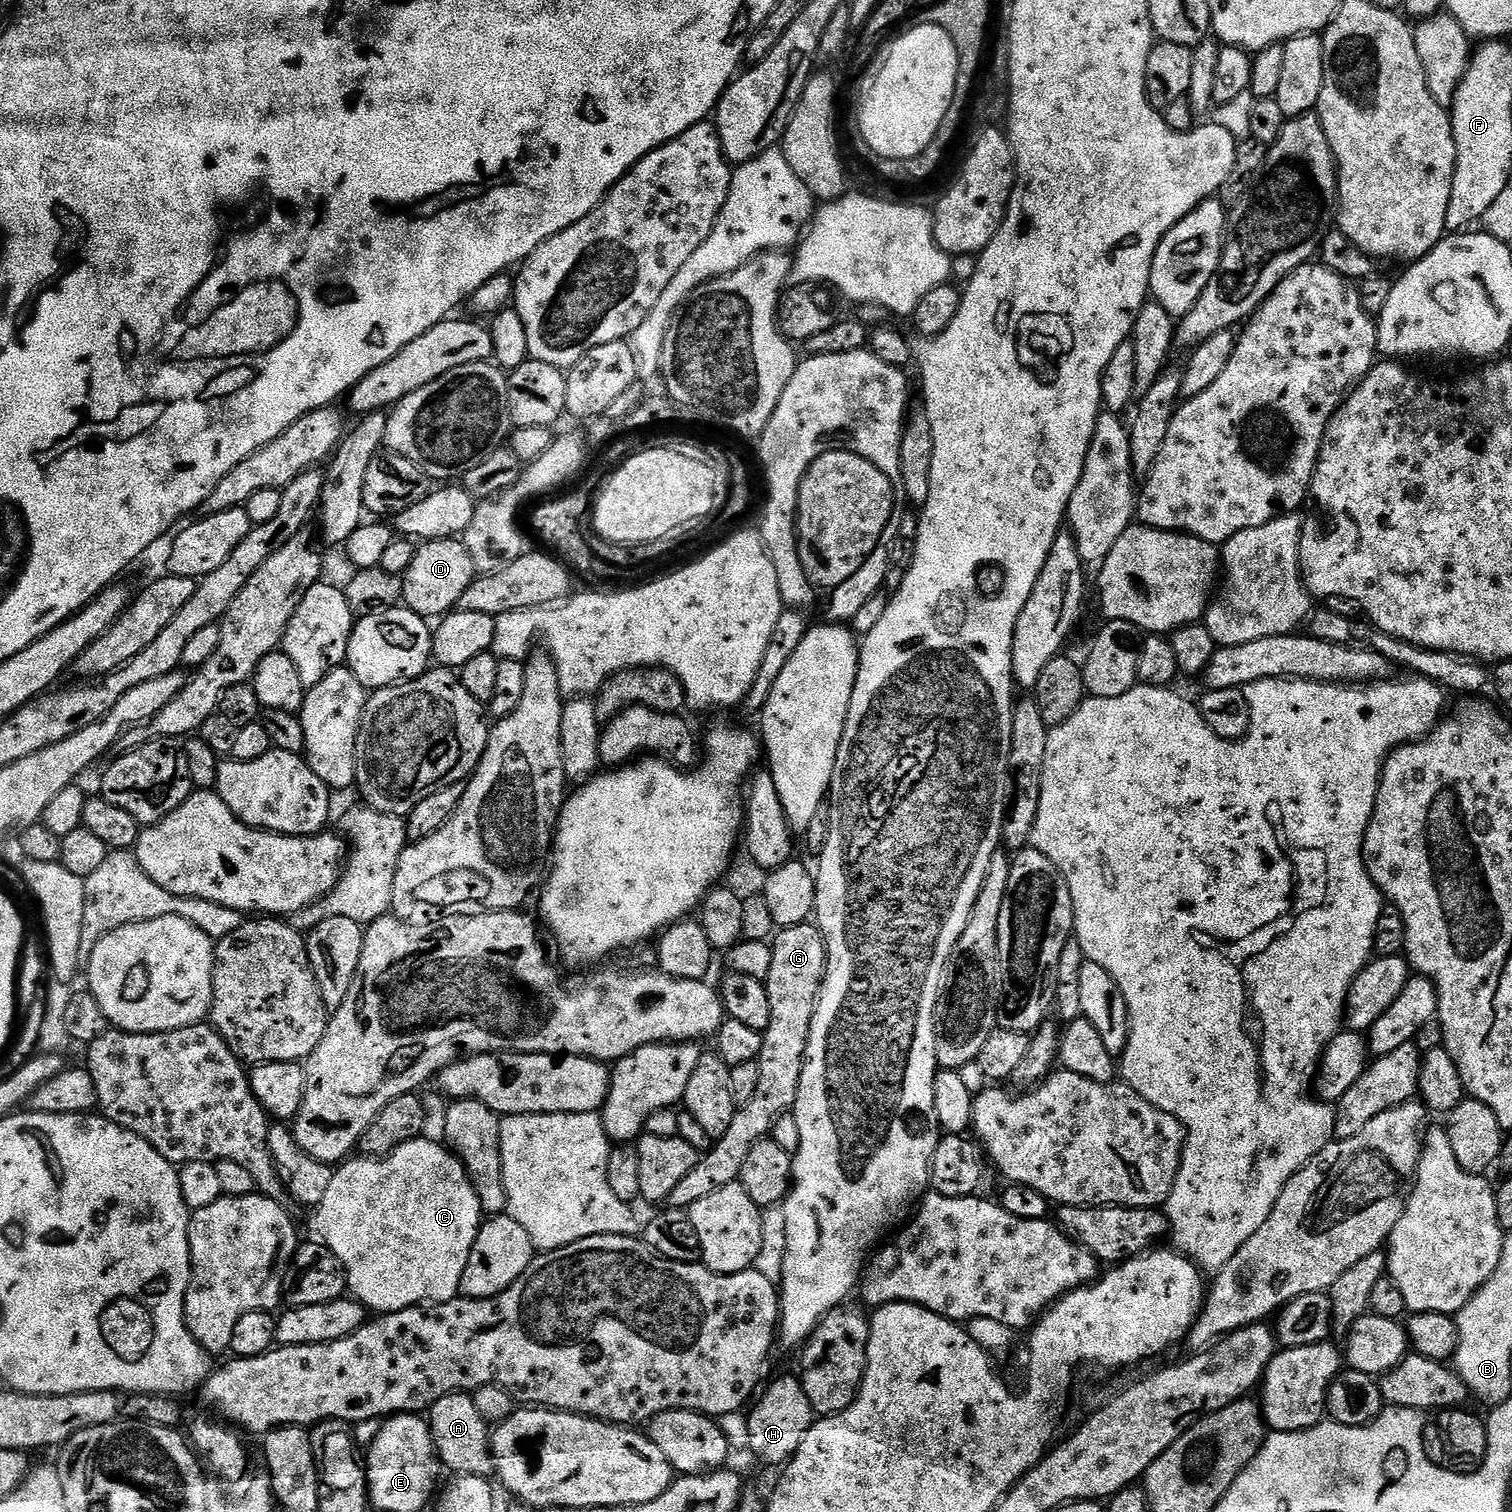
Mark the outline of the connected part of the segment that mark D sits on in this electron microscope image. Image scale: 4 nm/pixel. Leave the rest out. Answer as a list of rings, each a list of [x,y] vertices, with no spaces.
[[[463,539],[425,540],[417,547],[414,562],[410,562],[402,577],[403,607],[425,618],[443,618],[459,605],[462,594],[466,594],[477,575],[470,550],[466,550]]]

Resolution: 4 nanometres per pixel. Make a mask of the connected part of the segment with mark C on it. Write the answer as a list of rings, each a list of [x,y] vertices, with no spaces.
[[[417,1138],[398,1146],[388,1156],[379,1158],[349,1158],[333,1171],[330,1178],[330,1187],[327,1188],[322,1202],[314,1210],[316,1216],[316,1232],[324,1245],[331,1250],[342,1262],[348,1279],[348,1292],[364,1305],[365,1309],[376,1314],[389,1312],[401,1312],[407,1308],[419,1308],[433,1304],[445,1304],[460,1296],[460,1283],[462,1282],[462,1270],[466,1270],[466,1262],[470,1259],[470,1250],[474,1250],[474,1238],[478,1238],[478,1230],[482,1223],[482,1213],[478,1194],[474,1190],[472,1180],[464,1169],[464,1163],[458,1159],[443,1143]]]

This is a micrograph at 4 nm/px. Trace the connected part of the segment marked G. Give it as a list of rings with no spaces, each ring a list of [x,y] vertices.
[[[815,923],[799,924],[793,928],[781,928],[771,941],[774,962],[770,962],[770,974],[766,981],[770,998],[770,1026],[765,1030],[762,1054],[759,1058],[758,1090],[754,1098],[734,1114],[730,1130],[719,1137],[706,1155],[674,1186],[666,1201],[667,1207],[687,1210],[694,1202],[702,1202],[706,1194],[722,1190],[722,1186],[737,1183],[740,1171],[754,1146],[771,1133],[780,1116],[787,1116],[796,1105],[798,1082],[804,1065],[806,1046],[810,1038],[810,1022],[814,1018],[816,999],[824,973],[828,971],[828,947]]]

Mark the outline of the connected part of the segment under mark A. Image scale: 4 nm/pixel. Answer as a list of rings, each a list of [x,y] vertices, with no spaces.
[[[452,1392],[446,1398],[438,1398],[430,1409],[432,1437],[436,1443],[436,1452],[440,1463],[452,1474],[461,1476],[491,1477],[494,1472],[492,1463],[492,1442],[490,1425],[478,1414],[471,1395],[466,1392]]]

